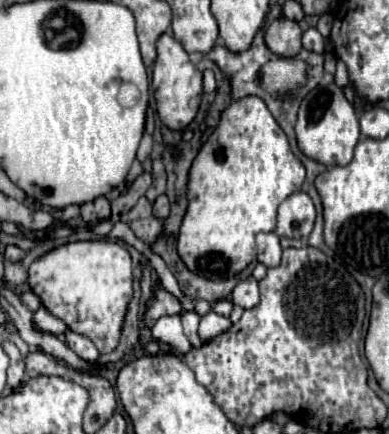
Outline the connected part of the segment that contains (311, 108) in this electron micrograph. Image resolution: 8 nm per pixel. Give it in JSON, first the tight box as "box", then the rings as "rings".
{"box":[295,75,361,167],"rings":[[[325,75],[321,83],[313,91],[309,91],[309,95],[301,101],[295,133],[299,149],[317,163],[333,167],[333,165],[347,165],[353,159],[353,149],[361,135],[359,121],[353,105],[345,99],[341,87],[335,85],[331,75]]]}

